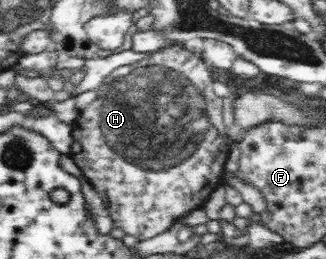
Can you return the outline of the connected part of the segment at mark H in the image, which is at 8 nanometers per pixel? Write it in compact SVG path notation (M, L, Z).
M171 44L158 51L149 53L144 59L137 59L133 64L124 64L115 68L108 74L97 88L97 99L92 101L85 109L79 112L71 126L71 144L68 156L75 161L83 175L87 177L91 187L105 201L109 216L113 218L113 227L121 228L125 235L135 236L138 241L144 241L167 232L173 224L185 218L185 216L201 208L210 192L214 192L221 184L224 176L225 161L230 151L230 139L227 137L225 124L223 123L222 98L214 93L215 71L204 62L203 54L190 51L183 45Z

